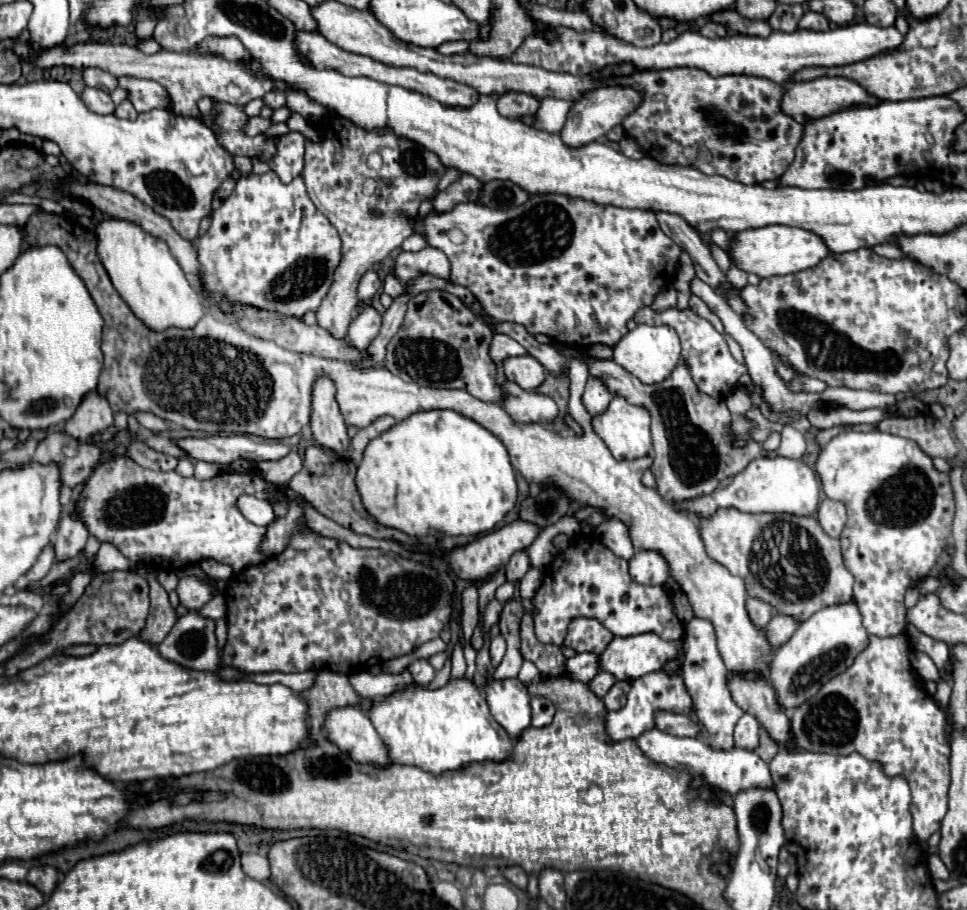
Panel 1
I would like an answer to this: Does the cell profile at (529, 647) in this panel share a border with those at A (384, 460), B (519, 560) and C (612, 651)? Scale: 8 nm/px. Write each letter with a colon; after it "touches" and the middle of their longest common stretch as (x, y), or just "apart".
A: apart
B: apart
C: apart

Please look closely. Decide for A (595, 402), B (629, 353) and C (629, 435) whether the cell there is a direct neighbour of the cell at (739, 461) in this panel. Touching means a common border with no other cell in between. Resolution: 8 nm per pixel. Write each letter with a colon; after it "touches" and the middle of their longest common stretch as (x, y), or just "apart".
A: touches (603, 382)
B: touches (637, 377)
C: touches (645, 410)

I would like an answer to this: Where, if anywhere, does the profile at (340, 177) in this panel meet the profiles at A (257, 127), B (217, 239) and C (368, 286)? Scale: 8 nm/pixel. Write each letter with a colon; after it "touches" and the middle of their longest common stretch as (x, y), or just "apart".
A: apart
B: touches (333, 226)
C: touches (358, 284)

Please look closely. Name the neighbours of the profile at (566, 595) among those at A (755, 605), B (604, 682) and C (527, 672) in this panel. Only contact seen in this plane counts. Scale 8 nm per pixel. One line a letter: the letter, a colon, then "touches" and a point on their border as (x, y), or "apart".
A: apart
B: apart
C: apart

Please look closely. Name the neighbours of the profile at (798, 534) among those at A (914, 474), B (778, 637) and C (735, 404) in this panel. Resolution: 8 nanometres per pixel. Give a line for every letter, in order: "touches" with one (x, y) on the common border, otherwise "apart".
A: touches (846, 568)
B: touches (788, 614)
C: apart

